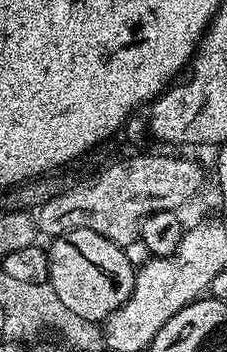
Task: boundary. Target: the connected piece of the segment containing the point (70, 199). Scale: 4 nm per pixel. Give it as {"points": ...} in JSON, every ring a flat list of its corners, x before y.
{"points":[[139,154,128,162,115,162,96,182,87,182,84,186,75,186,64,194,52,193,49,201,44,202,37,210,37,230,40,235,54,236,88,230,97,232,97,236,105,236,113,244,121,247,134,246,140,241,140,226,143,219,162,210,178,211,179,206,191,202,199,194,203,186,203,170,195,162,187,158,170,158,167,154]]}

